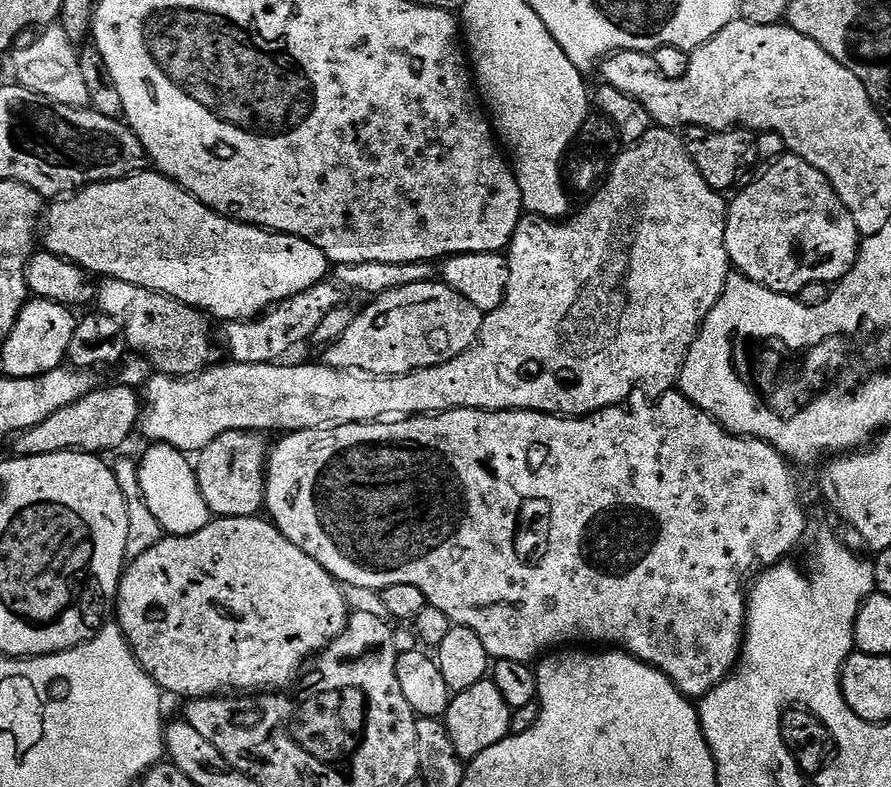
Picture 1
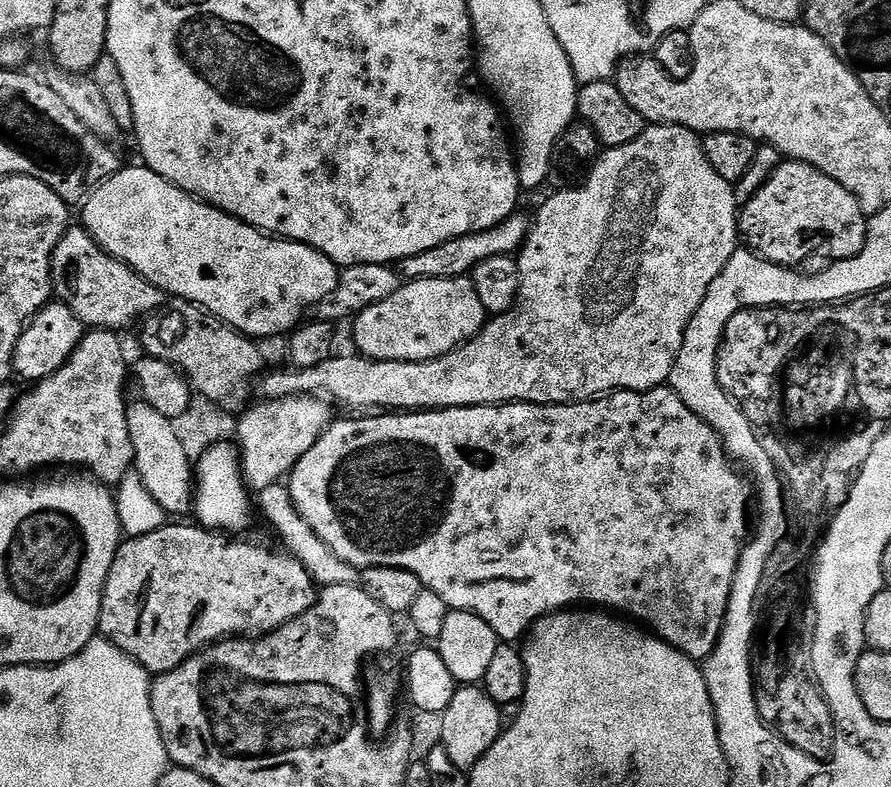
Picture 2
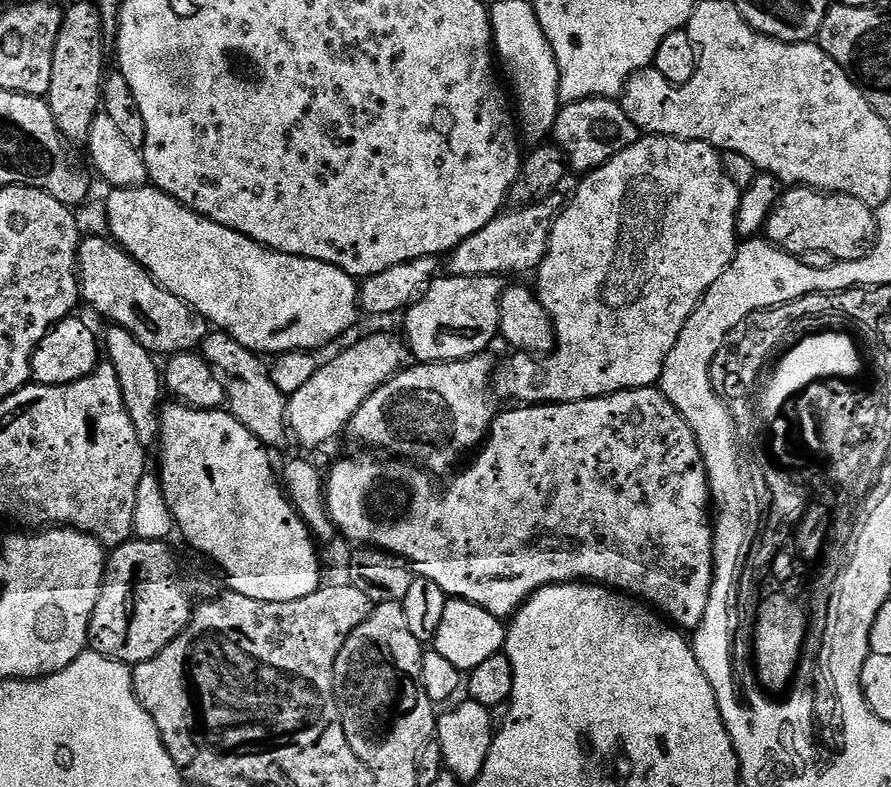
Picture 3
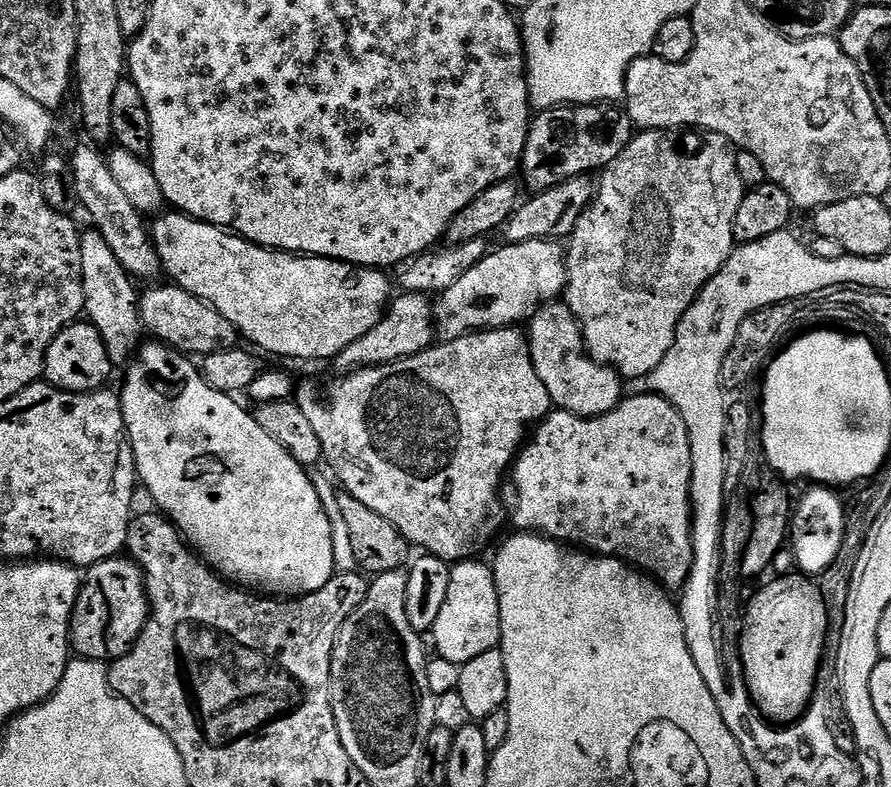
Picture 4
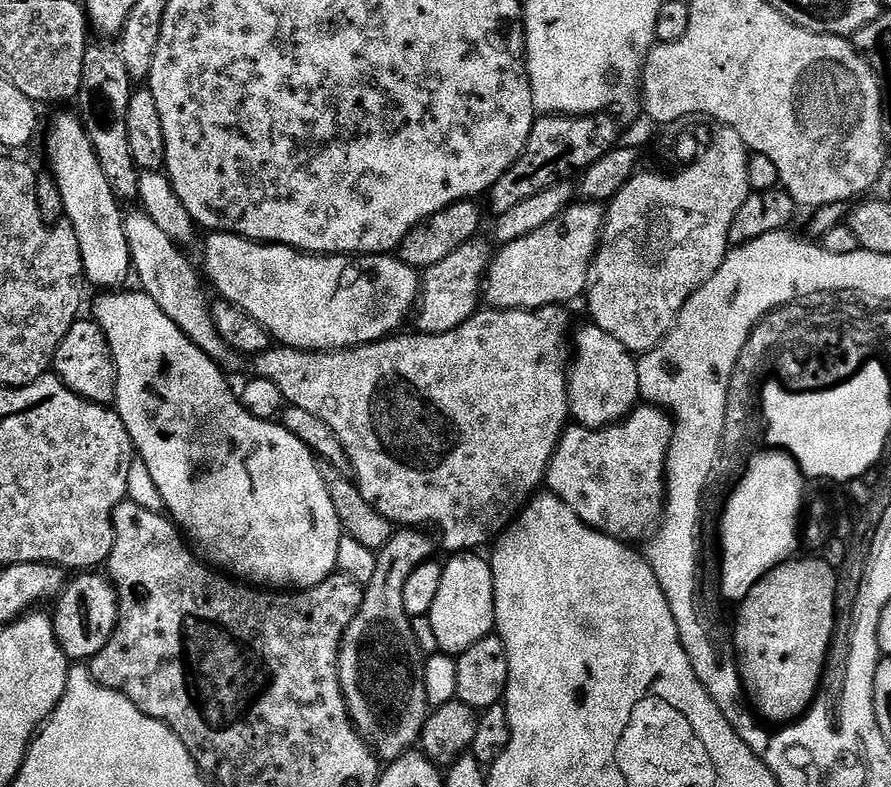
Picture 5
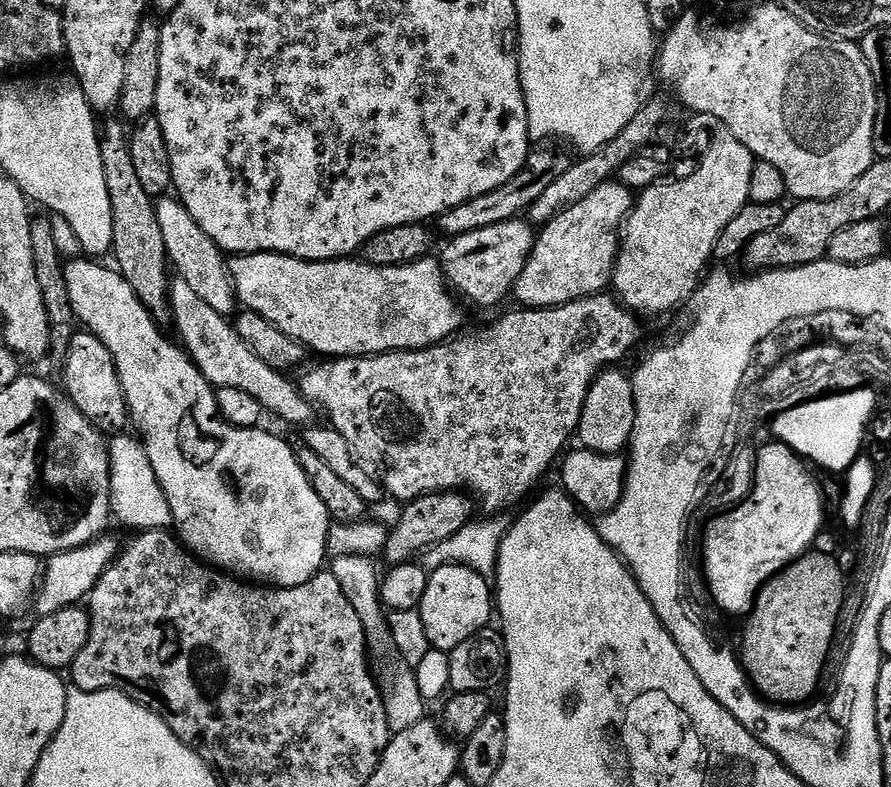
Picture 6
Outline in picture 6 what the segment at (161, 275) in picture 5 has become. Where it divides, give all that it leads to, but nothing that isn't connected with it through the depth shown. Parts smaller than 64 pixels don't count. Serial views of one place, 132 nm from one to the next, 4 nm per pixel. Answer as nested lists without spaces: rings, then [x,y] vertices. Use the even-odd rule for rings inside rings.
[[[176,278],[171,281],[170,291],[172,294],[172,320],[180,331],[178,340],[186,349],[189,356],[198,366],[200,373],[211,383],[213,388],[233,388],[234,390],[246,390],[246,394],[258,398],[265,413],[277,416],[288,424],[300,424],[304,426],[314,413],[313,405],[300,393],[295,383],[288,381],[289,377],[283,372],[275,372],[242,338],[236,333],[236,325],[229,317],[218,314],[214,306],[206,306],[198,294],[194,294],[191,286]]]

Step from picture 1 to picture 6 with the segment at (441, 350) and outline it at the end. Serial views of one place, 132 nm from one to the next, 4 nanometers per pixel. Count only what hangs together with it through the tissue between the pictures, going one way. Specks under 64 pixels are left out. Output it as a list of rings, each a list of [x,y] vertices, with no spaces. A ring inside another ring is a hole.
[[[609,182],[598,186],[587,198],[582,198],[582,202],[570,206],[565,212],[555,216],[550,223],[543,225],[539,229],[530,258],[516,283],[515,299],[520,299],[525,309],[557,308],[559,304],[569,304],[587,296],[601,295],[612,283],[616,256],[620,252],[621,228],[632,211],[633,203],[634,193],[631,188],[619,182]]]

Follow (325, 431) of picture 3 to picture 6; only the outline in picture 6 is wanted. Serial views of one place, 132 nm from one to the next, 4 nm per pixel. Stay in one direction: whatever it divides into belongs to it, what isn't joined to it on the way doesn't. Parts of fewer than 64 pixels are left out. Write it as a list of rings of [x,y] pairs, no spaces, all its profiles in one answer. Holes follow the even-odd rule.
[[[517,218],[498,222],[498,226],[485,226],[471,234],[453,236],[447,241],[444,253],[438,259],[444,278],[457,293],[461,292],[472,304],[492,308],[513,295],[518,278],[526,266],[536,244],[537,229],[527,219]]]

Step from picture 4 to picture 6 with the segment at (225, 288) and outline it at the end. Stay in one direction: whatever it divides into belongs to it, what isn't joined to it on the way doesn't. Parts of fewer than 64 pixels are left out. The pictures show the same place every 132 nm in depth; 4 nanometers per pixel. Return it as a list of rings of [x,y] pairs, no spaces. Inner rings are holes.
[[[276,252],[236,254],[228,265],[236,287],[237,301],[247,311],[262,314],[278,330],[304,345],[321,352],[324,358],[341,356],[380,356],[384,352],[403,352],[413,348],[433,348],[455,337],[461,331],[464,316],[452,301],[453,293],[436,258],[425,258],[417,264],[374,266],[360,258],[342,260],[299,260],[279,256]]]

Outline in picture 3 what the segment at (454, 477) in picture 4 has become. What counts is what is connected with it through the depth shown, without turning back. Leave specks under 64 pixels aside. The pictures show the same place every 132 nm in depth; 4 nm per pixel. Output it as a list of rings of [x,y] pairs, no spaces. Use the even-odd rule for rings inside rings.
[[[491,355],[467,356],[464,360],[450,360],[439,364],[413,363],[391,376],[387,382],[362,402],[360,409],[354,414],[350,425],[353,432],[364,446],[376,450],[387,450],[392,454],[400,454],[405,448],[407,459],[423,466],[433,474],[451,473],[456,463],[473,450],[479,449],[488,439],[492,423],[496,421],[498,407],[492,401],[492,360]]]

